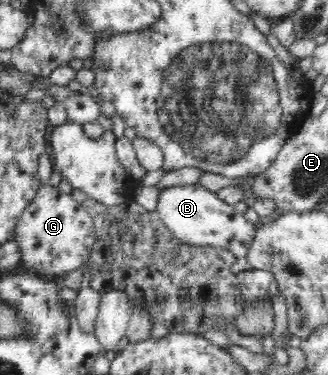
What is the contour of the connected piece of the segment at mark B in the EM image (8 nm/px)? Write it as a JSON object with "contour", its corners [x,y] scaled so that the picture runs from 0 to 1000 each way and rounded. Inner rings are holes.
{"contour":[[[610,491],[494,501],[473,560],[500,600],[543,640],[585,653],[674,659],[707,672],[726,696],[704,715],[720,733],[768,717],[753,696],[753,669],[787,597],[765,595],[720,565],[710,547],[695,547],[665,528],[659,512],[634,509]]]}

